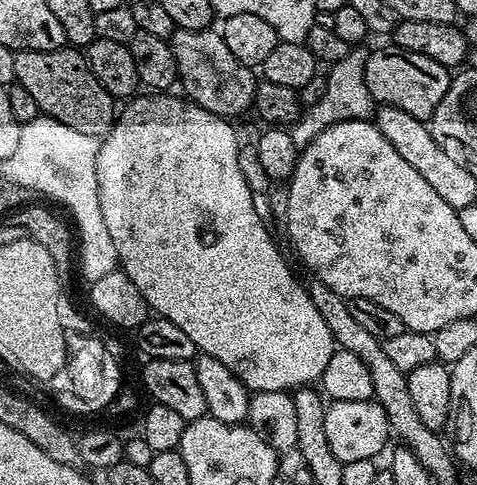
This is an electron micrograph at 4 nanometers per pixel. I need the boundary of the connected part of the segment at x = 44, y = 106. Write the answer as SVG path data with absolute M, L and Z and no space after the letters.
M67 45L55 51L20 51L16 54L16 83L28 91L43 116L60 121L91 137L105 136L114 125L116 100L96 81L85 54Z

